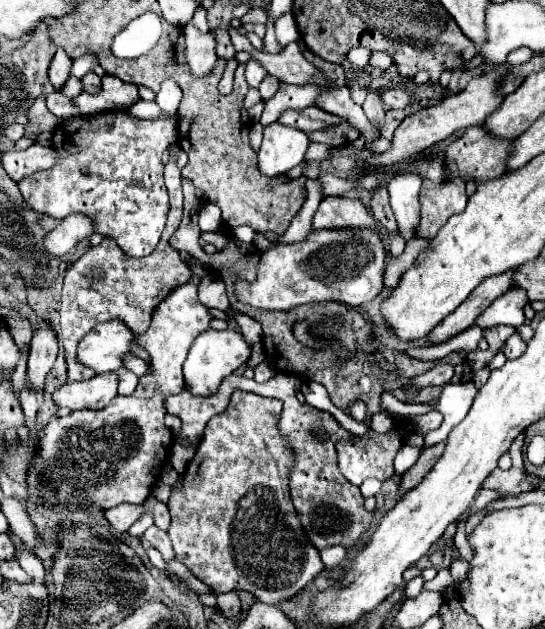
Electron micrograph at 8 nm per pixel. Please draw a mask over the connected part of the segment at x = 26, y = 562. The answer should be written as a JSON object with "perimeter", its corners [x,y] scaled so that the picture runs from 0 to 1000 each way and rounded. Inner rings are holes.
{"perimeter":[[[33,862],[29,868],[33,868],[33,874],[37,874],[37,884],[33,884],[37,900],[62,919],[62,925],[77,925],[77,919],[81,919],[81,900],[77,900],[77,893],[66,887],[66,881],[48,878],[48,874],[44,874],[44,865]]]}

